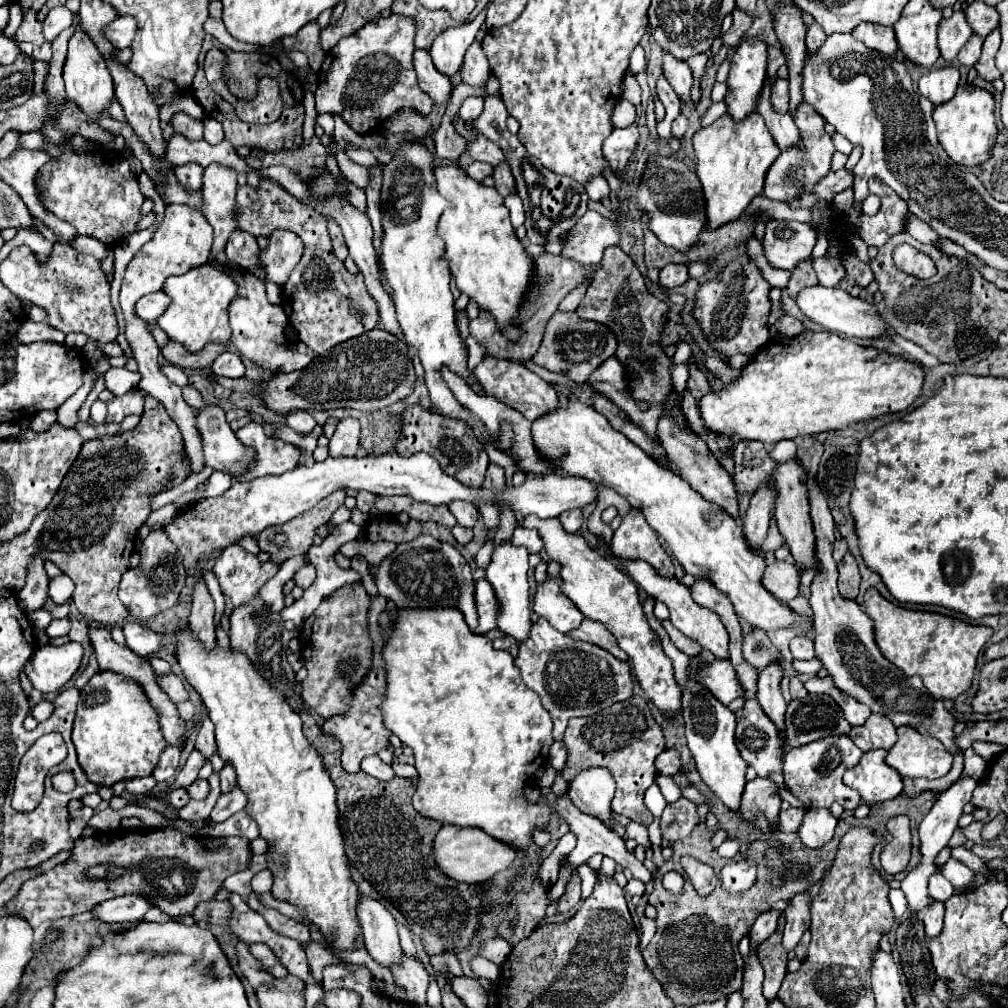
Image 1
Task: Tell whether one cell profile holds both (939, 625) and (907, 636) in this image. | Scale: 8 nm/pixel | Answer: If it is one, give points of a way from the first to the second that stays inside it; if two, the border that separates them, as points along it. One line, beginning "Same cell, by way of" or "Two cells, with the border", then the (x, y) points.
Same cell, by way of (939, 621)

